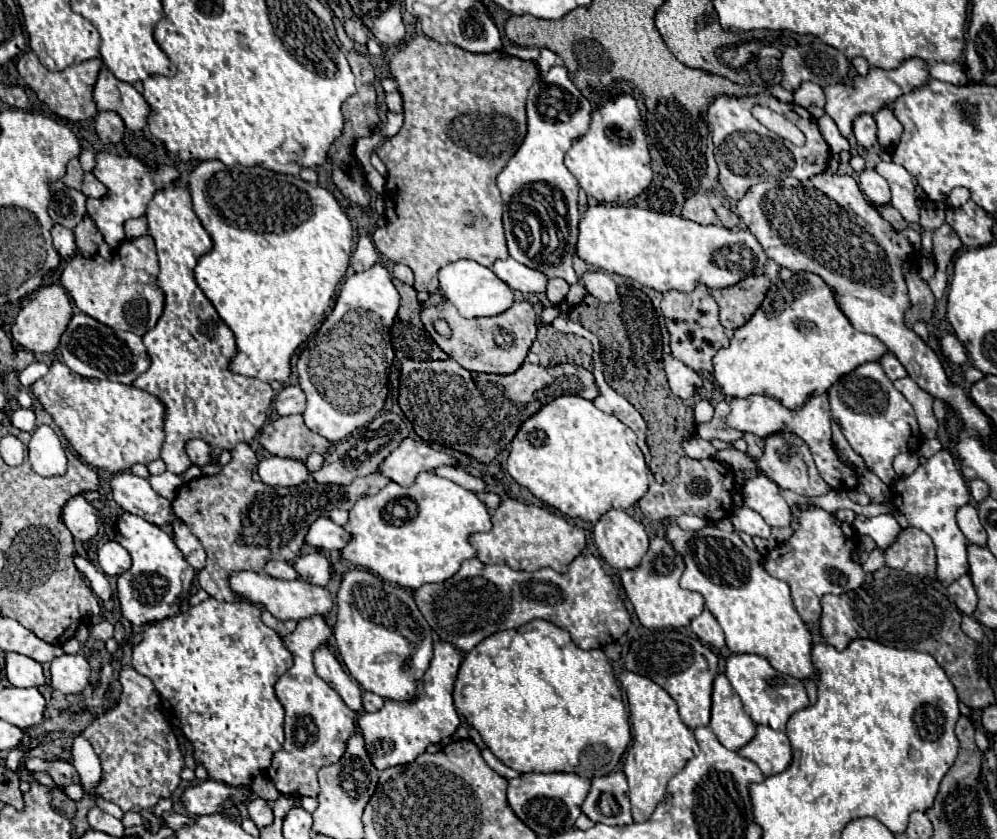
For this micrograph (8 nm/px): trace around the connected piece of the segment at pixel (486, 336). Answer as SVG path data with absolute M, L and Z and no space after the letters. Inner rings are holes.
M514 300L514 304L494 316L494 318L474 318L474 320L466 320L464 316L458 314L458 310L448 304L442 302L438 306L426 306L420 314L426 330L430 332L430 336L434 338L434 342L452 358L456 360L462 368L470 370L470 372L492 372L492 374L512 374L516 372L524 360L526 354L532 346L532 342L536 340L536 312L532 308L532 304L528 304L526 300ZM434 320L446 320L448 326L452 328L452 336L444 338L438 336L434 330Z

